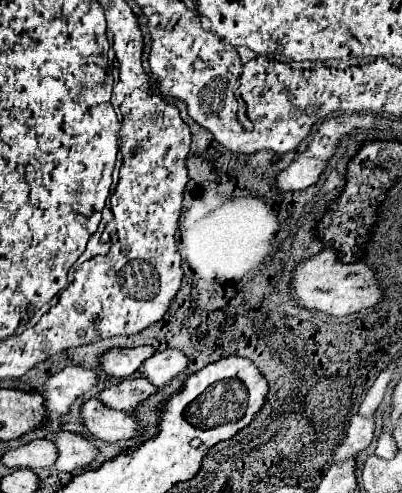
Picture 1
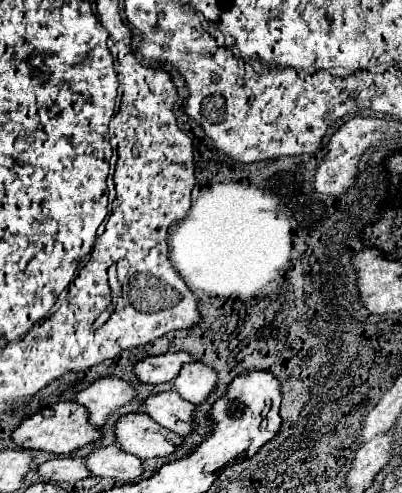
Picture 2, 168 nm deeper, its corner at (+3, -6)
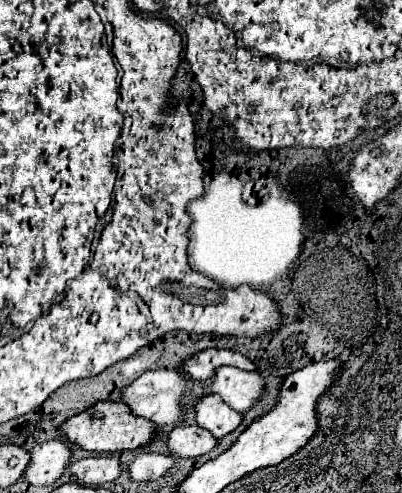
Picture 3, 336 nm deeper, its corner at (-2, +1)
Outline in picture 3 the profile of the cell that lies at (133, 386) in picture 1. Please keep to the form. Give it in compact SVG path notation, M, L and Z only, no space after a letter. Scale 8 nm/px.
M214 394L198 398L198 402L194 404L194 412L196 412L198 426L210 430L214 438L222 438L224 434L232 432L242 420L242 416L236 410L228 408L222 402L222 398Z

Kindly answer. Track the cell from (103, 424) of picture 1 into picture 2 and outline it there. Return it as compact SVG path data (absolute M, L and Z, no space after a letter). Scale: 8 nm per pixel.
M125 415L117 421L117 443L123 451L141 459L169 457L183 443L183 437L153 423L149 415Z

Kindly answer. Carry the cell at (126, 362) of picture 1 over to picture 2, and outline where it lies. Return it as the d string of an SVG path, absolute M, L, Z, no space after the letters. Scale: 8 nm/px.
M165 353L159 357L147 357L135 365L135 375L143 383L167 383L173 381L185 363L199 361L189 353Z

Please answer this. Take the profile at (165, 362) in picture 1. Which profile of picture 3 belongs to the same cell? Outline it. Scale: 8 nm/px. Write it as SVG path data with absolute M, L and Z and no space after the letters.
M218 366L210 380L212 394L218 394L230 408L242 412L262 394L264 382L258 374L234 366Z

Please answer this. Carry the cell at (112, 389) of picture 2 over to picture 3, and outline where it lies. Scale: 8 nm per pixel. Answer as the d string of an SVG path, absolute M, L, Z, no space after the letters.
M146 370L140 378L132 380L132 384L120 390L120 400L130 408L134 416L142 416L152 420L154 424L180 426L182 424L182 404L180 396L184 394L186 380L176 370Z

